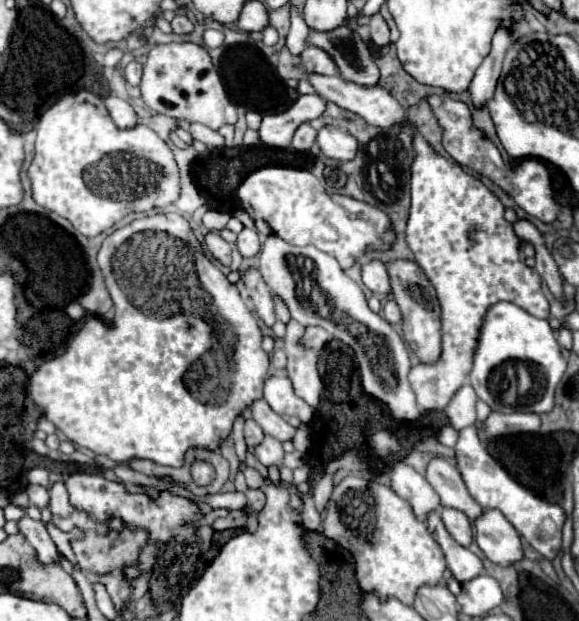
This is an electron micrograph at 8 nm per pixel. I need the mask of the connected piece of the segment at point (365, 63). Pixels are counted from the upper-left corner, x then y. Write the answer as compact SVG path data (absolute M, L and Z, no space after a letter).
M347 26L335 28L331 32L313 32L309 34L309 44L315 44L327 50L339 70L339 76L347 82L359 86L375 86L379 80L379 68L369 56L365 42Z

